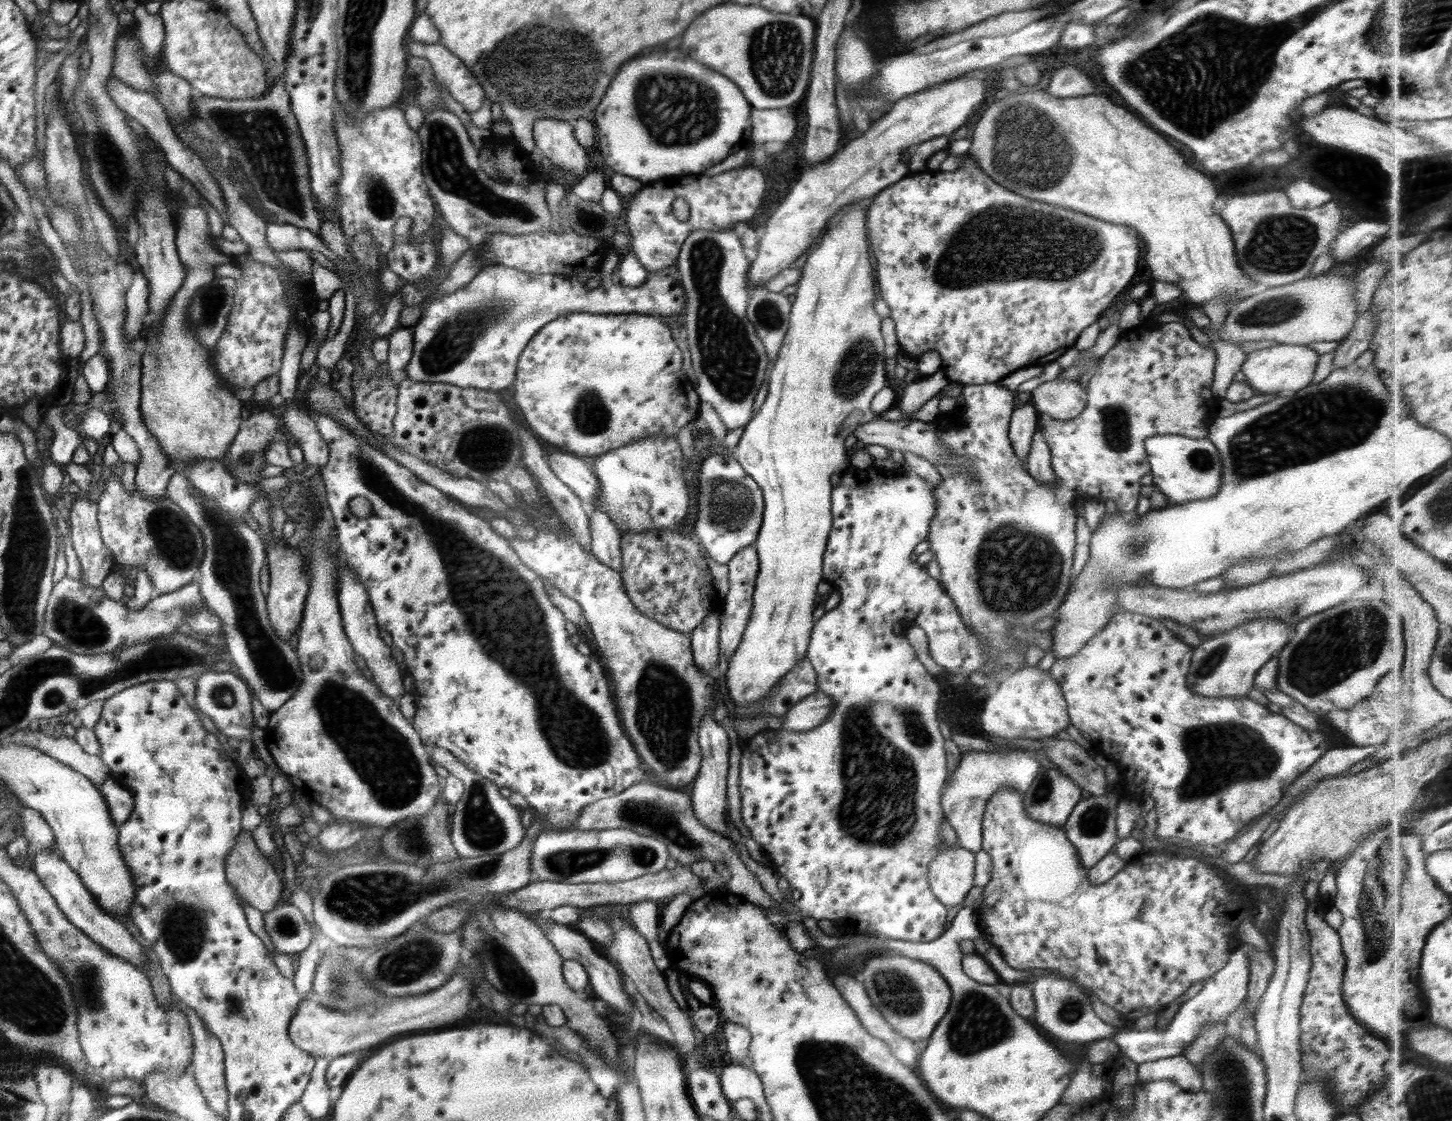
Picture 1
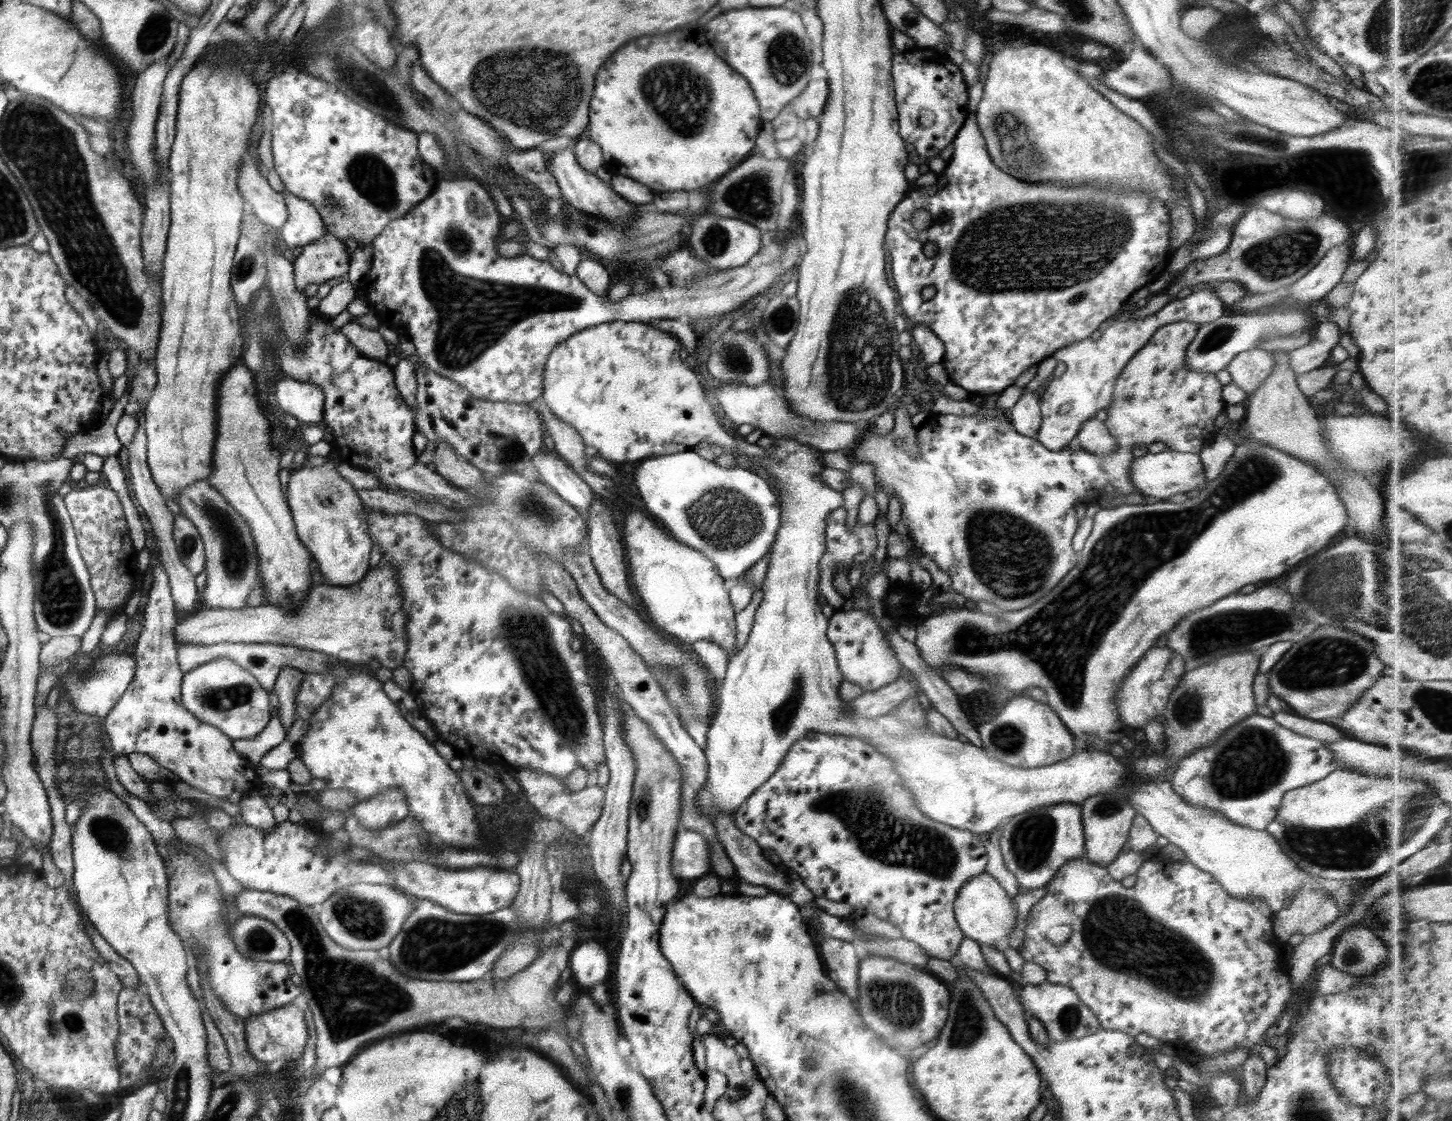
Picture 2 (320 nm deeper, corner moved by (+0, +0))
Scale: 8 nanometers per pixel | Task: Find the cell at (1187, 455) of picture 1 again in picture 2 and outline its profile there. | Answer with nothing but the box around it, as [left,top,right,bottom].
[1130,449,1205,500]

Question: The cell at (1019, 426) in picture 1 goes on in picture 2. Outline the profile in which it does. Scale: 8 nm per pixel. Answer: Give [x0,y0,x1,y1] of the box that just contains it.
[1007,387,1041,437]

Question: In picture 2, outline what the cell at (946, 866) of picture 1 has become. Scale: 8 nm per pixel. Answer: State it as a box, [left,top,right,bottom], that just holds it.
[954,872,1018,948]

